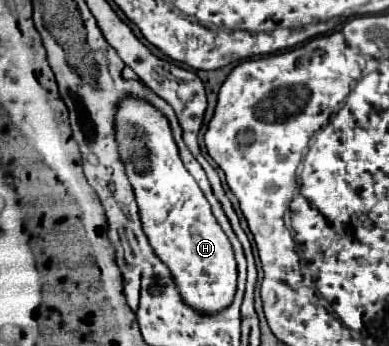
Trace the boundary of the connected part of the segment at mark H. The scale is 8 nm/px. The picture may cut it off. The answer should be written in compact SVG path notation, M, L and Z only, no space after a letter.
M125 95L117 103L115 141L119 147L119 159L125 167L127 179L135 193L143 231L149 237L149 243L151 243L155 255L169 267L169 271L173 275L173 283L175 283L181 299L187 301L191 309L195 309L203 315L217 315L219 311L223 311L223 307L229 307L235 299L235 287L237 287L235 253L233 253L233 247L231 247L227 235L215 221L203 191L199 191L199 185L195 183L195 179L191 179L191 173L183 167L183 163L179 159L179 149L171 135L171 125L167 123L167 117L151 103L145 103L145 99Z

